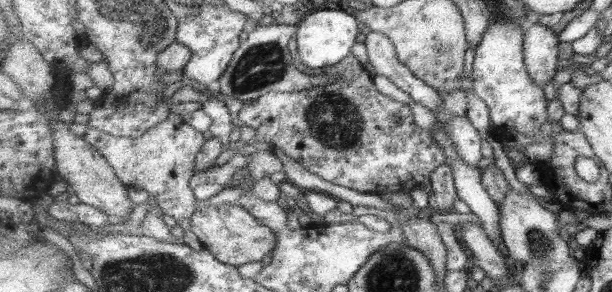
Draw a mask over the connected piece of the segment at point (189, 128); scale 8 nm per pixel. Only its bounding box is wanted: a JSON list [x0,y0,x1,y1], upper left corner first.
[71,118,207,230]

